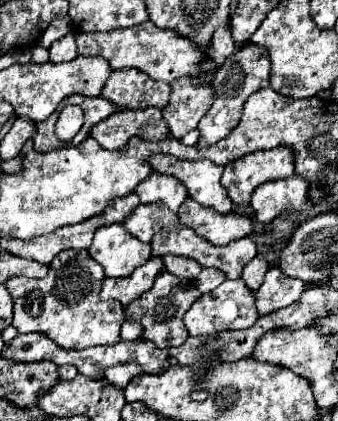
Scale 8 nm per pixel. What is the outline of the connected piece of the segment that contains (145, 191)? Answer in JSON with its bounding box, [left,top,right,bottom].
[136,172,188,212]

